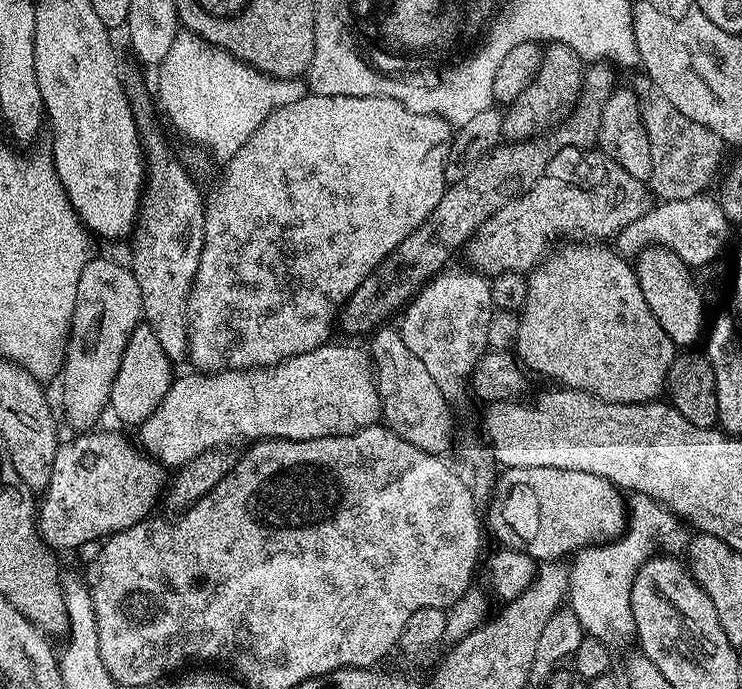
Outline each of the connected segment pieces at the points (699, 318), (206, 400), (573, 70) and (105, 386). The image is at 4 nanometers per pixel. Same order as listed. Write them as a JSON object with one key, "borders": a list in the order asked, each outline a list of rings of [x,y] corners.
{"borders":[[[[659,246],[643,249],[635,260],[634,267],[642,298],[646,298],[646,306],[650,306],[652,317],[658,322],[658,326],[662,326],[673,344],[681,349],[691,349],[688,348],[691,344],[699,345],[706,332],[706,319],[704,320],[704,304],[700,301],[701,289],[694,283],[693,269],[684,264],[678,254]]],[[[329,342],[306,354],[298,354],[274,364],[271,368],[225,372],[192,370],[189,376],[177,375],[154,414],[139,425],[139,447],[165,469],[176,470],[198,454],[223,449],[223,444],[240,444],[243,440],[313,440],[327,436],[349,436],[359,428],[368,427],[374,420],[372,408],[368,405],[374,400],[374,372],[369,361],[364,360],[360,360],[354,349]]],[[[549,43],[543,49],[540,68],[531,84],[522,90],[520,96],[507,109],[503,135],[516,142],[524,142],[535,137],[532,135],[542,131],[547,124],[555,125],[556,115],[559,112],[567,113],[570,105],[579,96],[584,70],[585,65],[574,49],[565,44]]],[[[96,258],[89,259],[88,265],[80,271],[80,277],[76,283],[76,305],[72,311],[72,321],[70,329],[72,328],[72,334],[68,342],[68,350],[64,354],[64,369],[60,372],[60,408],[58,404],[58,412],[68,424],[73,424],[76,430],[88,430],[93,427],[92,424],[100,416],[100,411],[105,411],[106,405],[108,404],[108,391],[112,389],[112,379],[116,377],[116,371],[120,365],[120,359],[124,353],[124,347],[126,342],[130,338],[130,334],[136,328],[136,325],[141,323],[142,320],[142,309],[140,307],[140,295],[138,294],[137,282],[133,279],[131,271],[127,267],[124,268],[120,264],[115,264],[112,260],[96,260]]]]}

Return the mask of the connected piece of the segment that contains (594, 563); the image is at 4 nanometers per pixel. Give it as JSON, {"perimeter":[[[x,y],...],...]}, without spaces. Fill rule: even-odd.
{"perimeter":[[[629,495],[626,505],[627,528],[623,535],[604,544],[581,548],[575,553],[576,561],[571,561],[568,570],[566,600],[569,605],[572,603],[571,615],[576,617],[581,629],[591,639],[599,640],[605,646],[612,646],[615,640],[624,640],[627,636],[629,639],[635,633],[636,627],[632,621],[632,608],[628,605],[628,599],[639,568],[657,553],[683,553],[690,539],[690,532],[684,521],[649,496]]]}

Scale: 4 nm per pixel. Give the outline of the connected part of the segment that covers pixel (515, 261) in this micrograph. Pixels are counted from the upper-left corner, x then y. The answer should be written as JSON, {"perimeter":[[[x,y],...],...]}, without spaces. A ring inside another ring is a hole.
{"perimeter":[[[560,150],[557,156],[555,153],[554,160],[555,163],[557,160],[558,163],[564,164],[564,176],[552,176],[553,174],[539,176],[534,182],[534,186],[530,186],[530,190],[526,190],[526,194],[522,194],[513,200],[508,200],[506,206],[502,206],[494,214],[490,214],[488,218],[476,227],[476,231],[468,237],[466,251],[468,250],[468,260],[472,263],[469,265],[475,271],[481,274],[495,274],[497,272],[523,272],[527,274],[545,259],[546,253],[553,247],[553,245],[551,246],[552,240],[558,239],[559,236],[565,236],[565,241],[568,242],[608,242],[619,236],[620,231],[626,226],[630,226],[634,222],[641,220],[650,210],[650,203],[648,204],[648,200],[650,201],[650,192],[646,187],[645,181],[626,174],[626,170],[622,170],[622,166],[618,166],[618,162],[610,159],[605,152],[599,150]]]}

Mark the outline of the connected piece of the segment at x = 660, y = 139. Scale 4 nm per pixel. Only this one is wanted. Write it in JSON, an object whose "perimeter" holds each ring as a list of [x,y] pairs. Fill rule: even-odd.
{"perimeter":[[[652,94],[649,100],[645,99],[642,111],[652,159],[651,195],[660,196],[656,198],[665,201],[694,198],[707,193],[708,183],[712,179],[715,181],[721,171],[720,159],[726,151],[723,140],[720,140],[718,134],[712,133],[706,126],[698,125],[690,118],[686,118],[685,114],[680,114],[666,98],[659,94]],[[716,171],[718,171],[717,176]]]}

